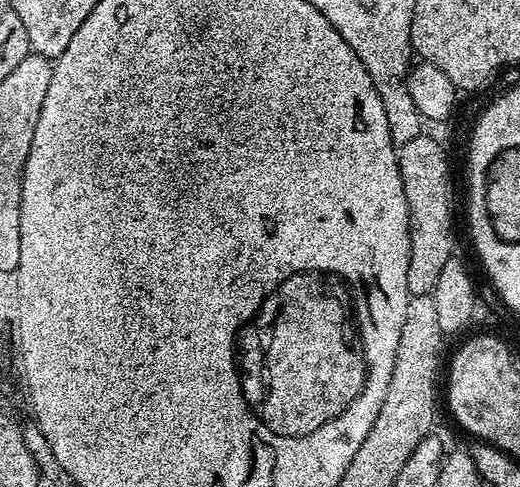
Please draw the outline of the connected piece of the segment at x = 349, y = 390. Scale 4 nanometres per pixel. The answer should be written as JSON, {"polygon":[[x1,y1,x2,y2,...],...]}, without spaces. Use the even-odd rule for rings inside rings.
{"polygon":[[297,267,297,271,289,271,285,279,277,279,277,283,261,295,261,303,253,307,253,315,245,315,245,319,237,323,237,331,233,331,229,359,233,359,237,395,241,395,245,411,253,415,253,423,265,427,273,439,293,439,293,443,313,439,317,431,325,431,329,423,334,423,335,417,339,417,363,389,365,359,361,355,355,315,346,292,337,286,337,275,329,271,329,267]]}

